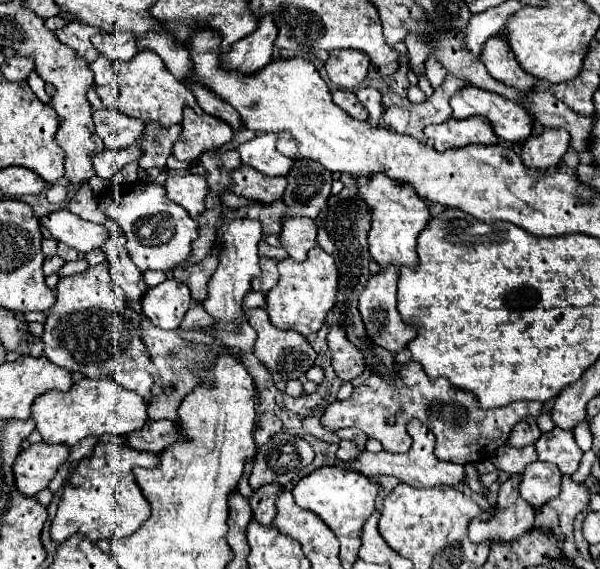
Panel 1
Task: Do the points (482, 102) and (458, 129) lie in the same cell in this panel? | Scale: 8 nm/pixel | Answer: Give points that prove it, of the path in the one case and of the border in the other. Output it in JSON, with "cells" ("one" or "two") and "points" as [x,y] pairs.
{"cells":"two","points":[[452,117],[457,120],[464,120],[473,116],[484,117],[484,119],[488,120],[488,123],[491,123],[495,134],[501,142]]}

